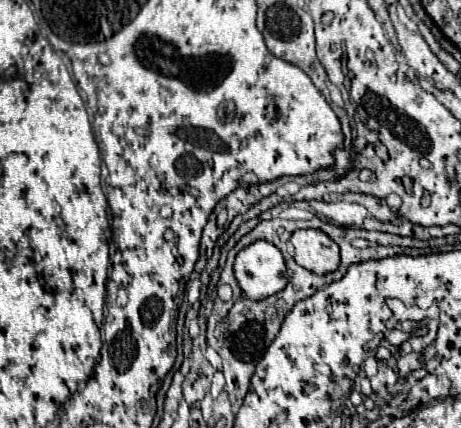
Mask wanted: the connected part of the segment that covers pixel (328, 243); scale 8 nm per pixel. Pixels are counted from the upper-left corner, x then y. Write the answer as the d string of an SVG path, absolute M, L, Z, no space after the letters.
M298 229L292 235L292 243L296 249L294 261L304 269L316 275L326 275L338 269L340 249L330 237L326 237L326 233L318 229Z

